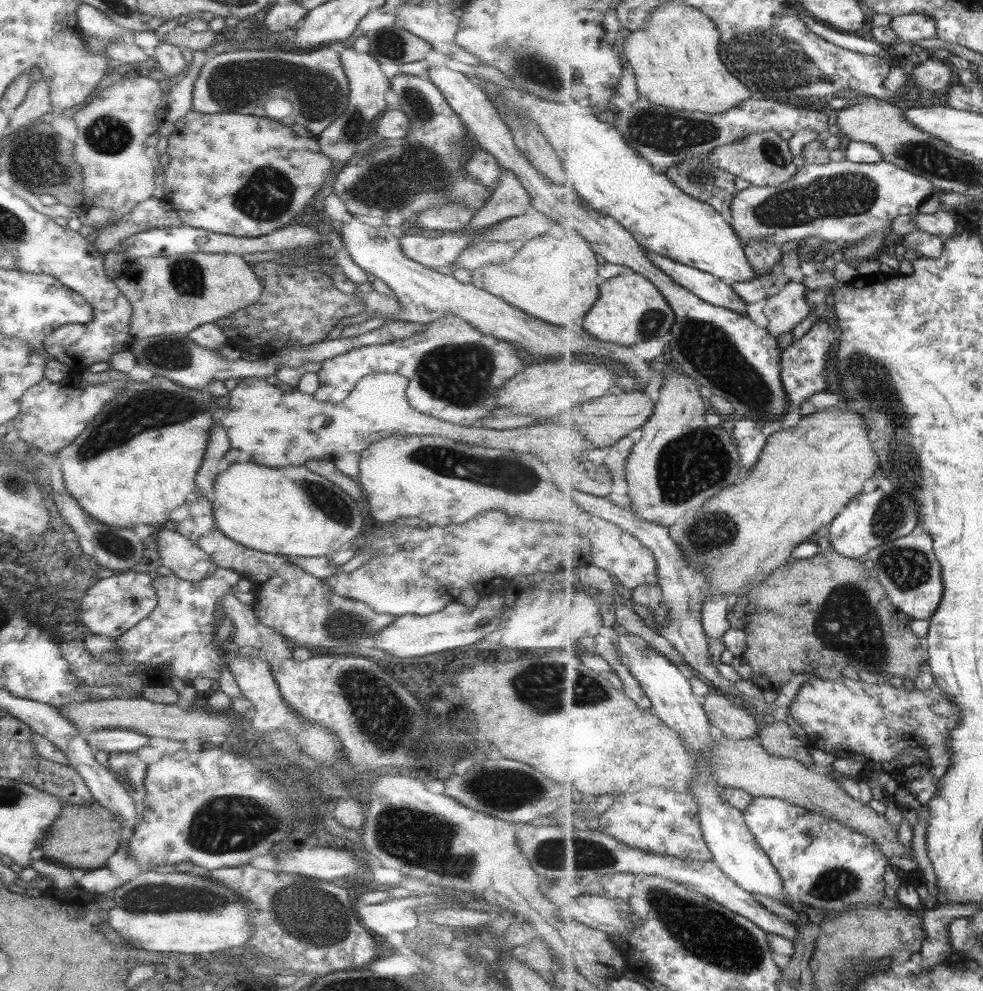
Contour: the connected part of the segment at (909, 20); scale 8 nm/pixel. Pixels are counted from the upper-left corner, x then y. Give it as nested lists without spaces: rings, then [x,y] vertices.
[[[923,14],[899,16],[889,25],[903,43],[914,43],[925,40],[925,38],[933,38],[938,32],[935,19]]]

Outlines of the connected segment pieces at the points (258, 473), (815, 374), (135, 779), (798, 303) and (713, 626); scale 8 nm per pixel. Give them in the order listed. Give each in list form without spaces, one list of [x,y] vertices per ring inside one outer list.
[[[247,461],[222,466],[213,483],[211,510],[216,529],[229,540],[245,548],[267,554],[309,558],[329,556],[342,544],[359,536],[363,526],[360,503],[353,501],[321,475],[314,475],[303,465],[268,467]]]
[[[826,321],[815,323],[807,333],[801,338],[794,341],[793,345],[782,351],[782,381],[788,394],[788,403],[791,410],[795,410],[797,406],[808,402],[812,396],[818,392],[825,392],[827,388],[827,380],[823,372],[825,372],[825,364],[827,364],[827,356],[829,352],[833,352],[833,336],[831,336],[831,326]]]
[[[111,752],[108,754],[105,766],[130,786],[127,790],[142,788],[142,778],[145,776],[146,765],[137,756],[133,756],[133,753]]]
[[[783,282],[766,299],[764,313],[769,319],[768,331],[773,336],[779,338],[782,334],[789,334],[809,316],[813,306],[807,304],[806,290],[801,283]]]
[[[716,594],[714,598],[705,601],[702,609],[702,623],[708,638],[722,639],[732,628],[728,619],[728,611],[732,599],[728,594]]]

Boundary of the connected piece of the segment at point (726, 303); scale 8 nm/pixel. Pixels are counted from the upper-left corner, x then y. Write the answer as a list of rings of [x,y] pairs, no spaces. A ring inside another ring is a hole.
[[[651,250],[648,252],[653,265],[664,270],[665,274],[673,278],[673,281],[692,291],[699,298],[748,316],[746,314],[746,302],[735,293],[731,285],[713,276],[713,274],[704,272],[704,270],[680,264],[671,258],[665,258],[651,252]]]

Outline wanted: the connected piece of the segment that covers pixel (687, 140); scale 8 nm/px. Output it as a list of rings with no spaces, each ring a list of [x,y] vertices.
[[[639,96],[629,108],[619,109],[620,114],[613,122],[625,138],[640,152],[641,156],[649,159],[658,171],[665,172],[677,162],[686,158],[705,156],[715,148],[731,144],[736,140],[747,138],[758,132],[783,132],[789,130],[797,134],[801,130],[812,130],[821,134],[829,128],[829,116],[825,112],[801,110],[789,106],[789,124],[785,118],[785,103],[775,99],[765,99],[753,96],[745,105],[732,108],[723,114],[705,114],[704,112],[691,112],[690,110],[673,110],[667,106],[657,106],[650,100]]]

